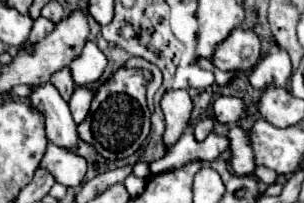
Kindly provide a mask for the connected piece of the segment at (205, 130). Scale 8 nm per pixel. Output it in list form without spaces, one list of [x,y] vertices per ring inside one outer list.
[[[203,118],[203,120],[197,122],[193,134],[195,134],[197,140],[205,140],[211,134],[211,130],[213,130],[213,120],[211,118]]]

